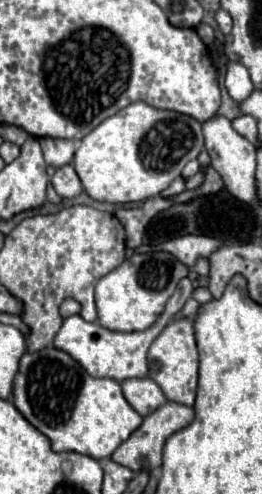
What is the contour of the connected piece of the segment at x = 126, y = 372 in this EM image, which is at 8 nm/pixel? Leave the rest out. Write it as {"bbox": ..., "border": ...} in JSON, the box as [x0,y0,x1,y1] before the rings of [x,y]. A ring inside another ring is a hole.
{"bbox":[54,277,194,381],"border":[[[184,277],[184,281],[180,281],[176,293],[166,303],[166,309],[160,315],[160,319],[152,327],[148,327],[144,331],[118,333],[118,331],[110,331],[110,329],[102,327],[96,321],[90,323],[90,321],[84,321],[80,315],[70,315],[70,317],[64,319],[60,331],[56,333],[54,347],[68,353],[92,377],[110,377],[110,379],[116,379],[116,381],[124,381],[124,379],[132,379],[132,377],[146,377],[148,375],[148,359],[146,359],[148,347],[162,333],[162,329],[168,325],[168,321],[182,309],[186,299],[192,295],[192,289],[194,289],[192,281],[188,277]]]}

